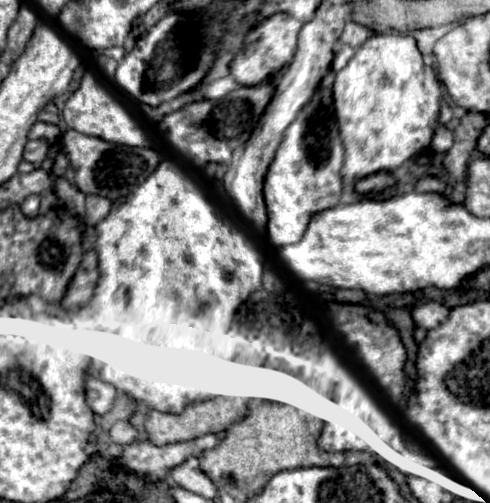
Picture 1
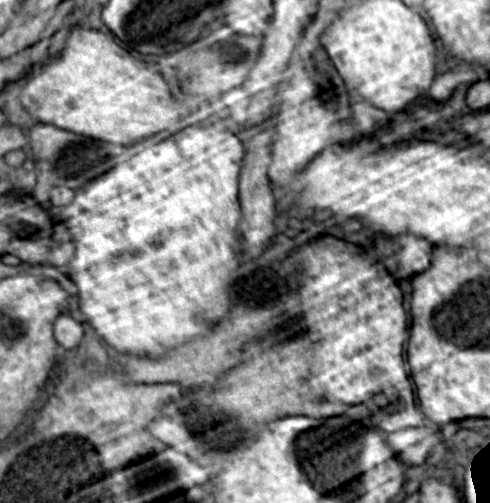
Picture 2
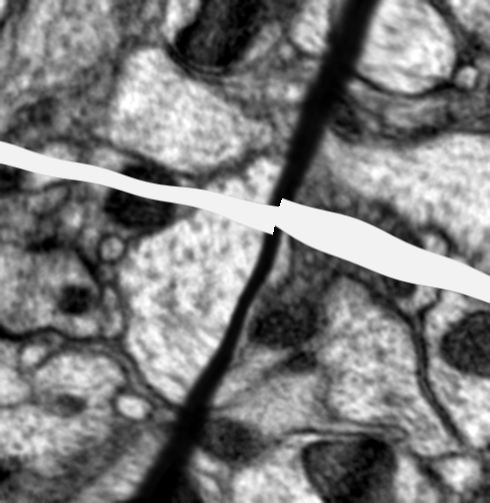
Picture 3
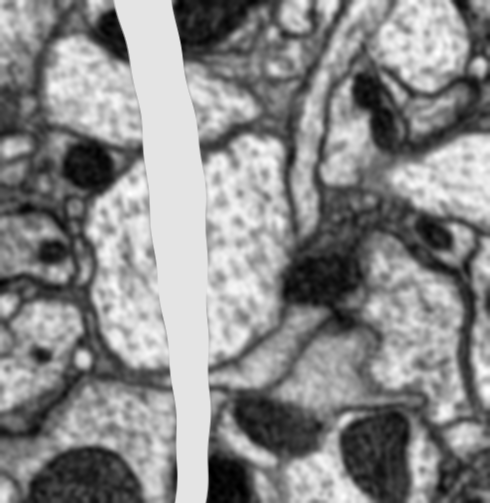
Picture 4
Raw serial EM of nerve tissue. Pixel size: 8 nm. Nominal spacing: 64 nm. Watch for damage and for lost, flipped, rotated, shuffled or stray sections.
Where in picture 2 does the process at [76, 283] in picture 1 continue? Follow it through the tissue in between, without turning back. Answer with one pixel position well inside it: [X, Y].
[63, 251]

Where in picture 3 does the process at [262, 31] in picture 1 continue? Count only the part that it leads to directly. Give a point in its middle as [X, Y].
[312, 35]

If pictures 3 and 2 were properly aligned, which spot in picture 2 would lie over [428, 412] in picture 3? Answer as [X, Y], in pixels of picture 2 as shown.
[402, 386]

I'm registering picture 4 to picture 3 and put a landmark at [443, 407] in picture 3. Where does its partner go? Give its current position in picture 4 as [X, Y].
[471, 368]

